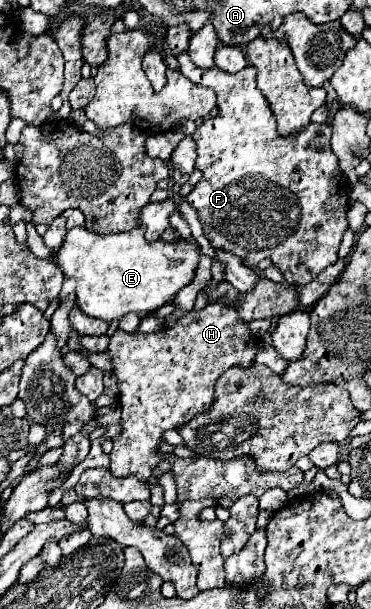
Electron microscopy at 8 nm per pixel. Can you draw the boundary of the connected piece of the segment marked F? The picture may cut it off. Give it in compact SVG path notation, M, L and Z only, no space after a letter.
M187 50L177 54L177 62L179 70L193 84L203 84L217 92L219 116L199 124L193 134L193 140L197 142L197 168L203 172L203 178L187 196L187 202L199 214L207 240L213 248L235 254L247 266L257 266L263 258L269 258L289 284L309 284L327 266L337 262L337 250L347 230L349 182L343 178L337 156L331 152L331 126L311 122L309 128L283 138L277 134L273 112L257 88L257 70L253 66L247 66L237 74L223 72L217 66L197 68L189 60Z

